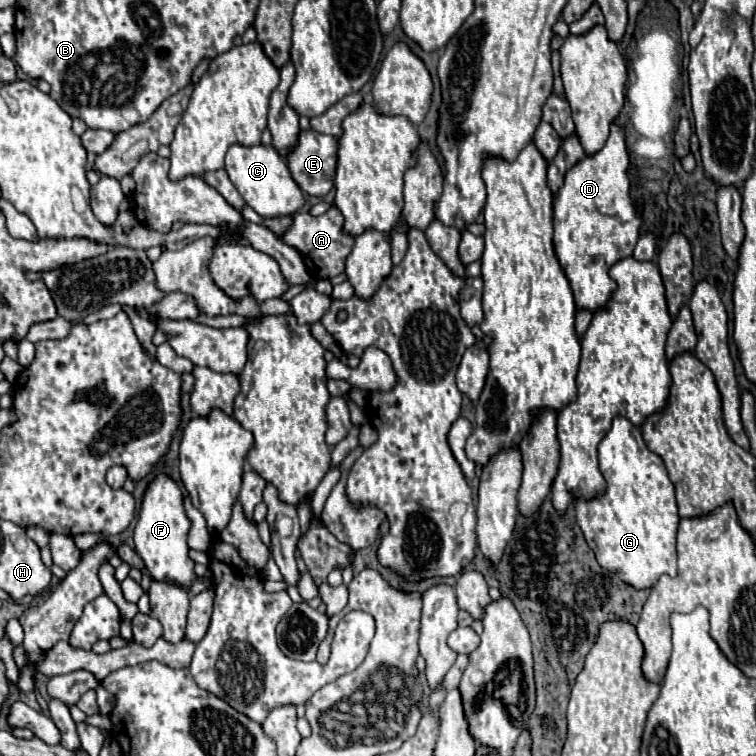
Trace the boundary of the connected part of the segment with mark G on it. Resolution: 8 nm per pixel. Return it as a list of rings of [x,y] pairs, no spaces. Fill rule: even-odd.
[[[615,417],[611,431],[599,443],[599,469],[607,481],[607,491],[591,501],[575,503],[575,517],[589,547],[595,551],[599,565],[613,571],[621,581],[635,589],[651,589],[659,575],[677,575],[677,551],[675,537],[679,527],[679,511],[675,501],[675,487],[667,477],[665,463],[659,455],[647,449],[641,429],[631,425],[625,417]]]

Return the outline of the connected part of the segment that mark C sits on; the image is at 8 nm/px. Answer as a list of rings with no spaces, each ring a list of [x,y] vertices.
[[[233,145],[225,157],[225,171],[229,173],[231,183],[237,187],[245,203],[255,209],[261,217],[283,217],[293,215],[305,203],[303,191],[293,181],[291,171],[285,159],[269,145],[255,145],[255,147],[239,147]]]

